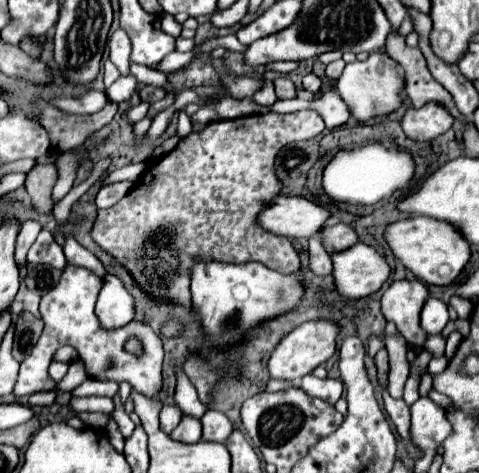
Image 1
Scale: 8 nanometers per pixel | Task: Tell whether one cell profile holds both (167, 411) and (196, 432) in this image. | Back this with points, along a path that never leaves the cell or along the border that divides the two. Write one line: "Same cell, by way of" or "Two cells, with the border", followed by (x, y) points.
Two cells, with the border (169, 435), (177, 428), (177, 425), (180, 424), (180, 422), (182, 421), (182, 414)

